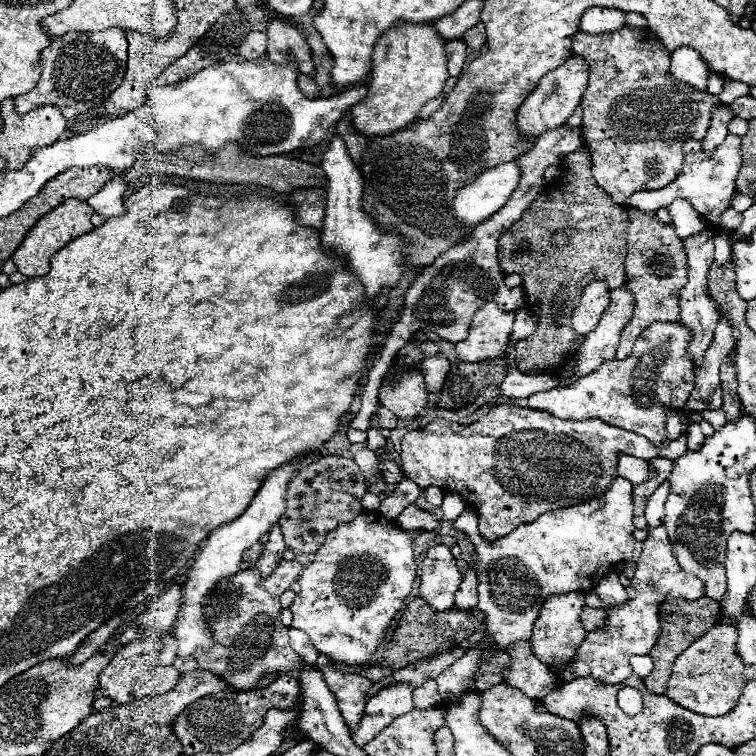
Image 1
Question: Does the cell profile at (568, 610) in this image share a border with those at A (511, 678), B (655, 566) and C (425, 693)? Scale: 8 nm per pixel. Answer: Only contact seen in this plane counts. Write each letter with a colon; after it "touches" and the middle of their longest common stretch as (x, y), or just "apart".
A: touches (539, 659)
B: touches (575, 655)
C: apart

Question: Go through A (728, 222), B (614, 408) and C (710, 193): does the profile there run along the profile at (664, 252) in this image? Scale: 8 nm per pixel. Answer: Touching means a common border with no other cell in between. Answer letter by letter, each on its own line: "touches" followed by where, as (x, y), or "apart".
A: apart
B: touches (644, 331)
C: touches (641, 211)

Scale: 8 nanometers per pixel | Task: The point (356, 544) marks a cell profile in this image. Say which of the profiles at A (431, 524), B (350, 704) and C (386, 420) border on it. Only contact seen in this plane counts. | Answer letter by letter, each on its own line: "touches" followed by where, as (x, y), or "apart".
A: touches (400, 527)
B: touches (327, 657)
C: apart

